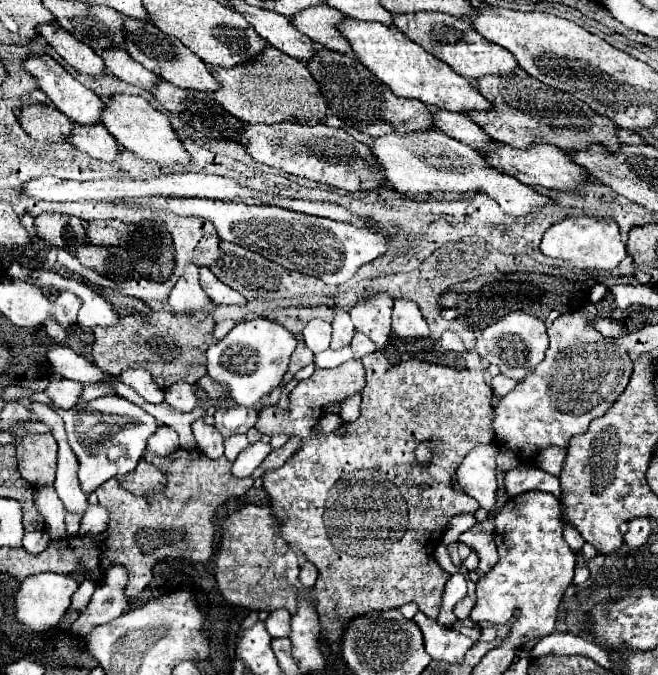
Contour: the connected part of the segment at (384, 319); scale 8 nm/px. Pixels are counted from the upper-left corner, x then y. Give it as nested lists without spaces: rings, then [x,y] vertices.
[[[384,292],[358,298],[350,308],[350,318],[354,328],[366,334],[378,348],[384,348],[390,336],[390,308],[392,298]]]

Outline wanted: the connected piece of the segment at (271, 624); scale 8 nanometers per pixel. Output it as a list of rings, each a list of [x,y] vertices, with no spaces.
[[[274,610],[266,618],[266,630],[272,638],[284,638],[288,636],[288,626],[290,626],[290,612],[286,610]]]

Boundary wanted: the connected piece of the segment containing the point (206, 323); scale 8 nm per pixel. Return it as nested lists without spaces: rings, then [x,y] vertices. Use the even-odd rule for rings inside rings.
[[[150,310],[148,314],[124,314],[118,318],[118,324],[110,328],[100,328],[100,326],[94,328],[94,336],[96,336],[96,342],[92,346],[94,364],[106,374],[120,374],[126,368],[146,368],[160,390],[170,388],[170,384],[178,380],[196,384],[206,374],[206,356],[204,356],[206,348],[218,342],[212,336],[212,328],[214,328],[212,316],[200,318],[196,314],[190,316],[190,314],[174,314],[164,310]]]

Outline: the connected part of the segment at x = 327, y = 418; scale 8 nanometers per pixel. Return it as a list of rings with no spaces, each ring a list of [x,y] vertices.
[[[322,414],[318,420],[318,426],[314,428],[314,434],[328,434],[334,432],[334,428],[340,428],[342,418],[338,414]]]

